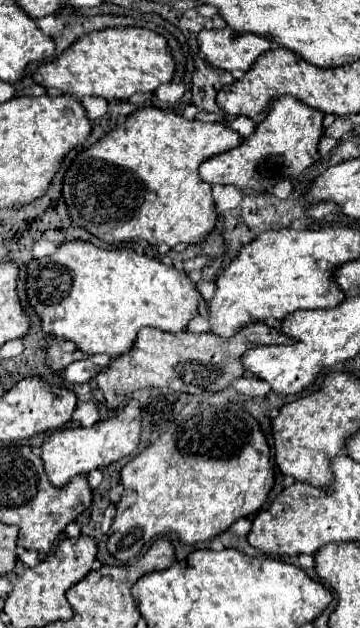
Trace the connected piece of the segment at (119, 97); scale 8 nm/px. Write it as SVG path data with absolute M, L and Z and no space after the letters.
M113 27L99 29L79 37L55 61L41 65L33 73L33 81L45 89L59 89L77 99L99 95L107 101L123 101L133 93L151 93L161 83L169 83L175 73L173 57L167 51L167 41L149 29Z

